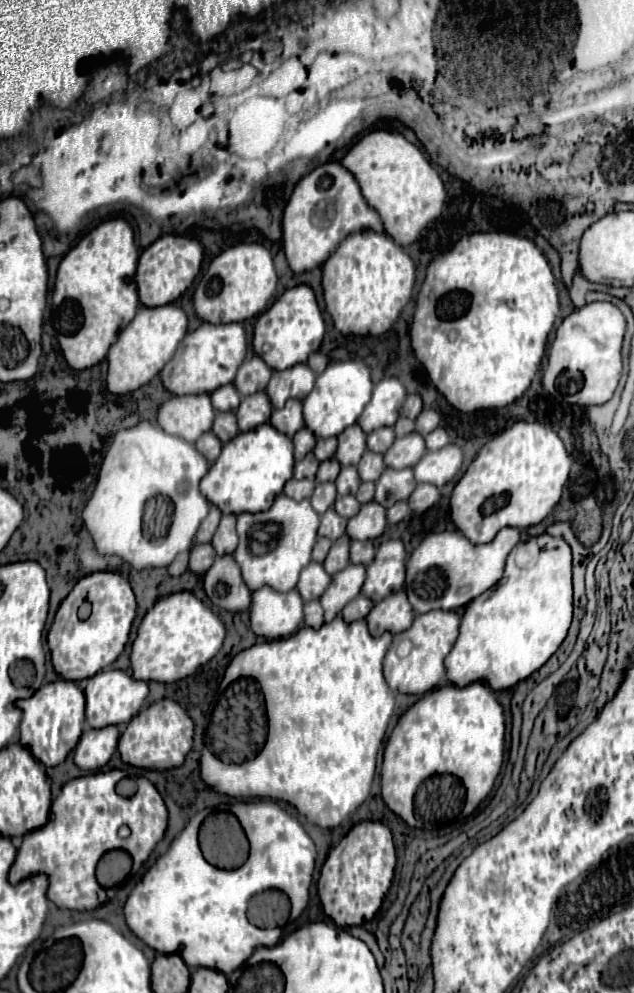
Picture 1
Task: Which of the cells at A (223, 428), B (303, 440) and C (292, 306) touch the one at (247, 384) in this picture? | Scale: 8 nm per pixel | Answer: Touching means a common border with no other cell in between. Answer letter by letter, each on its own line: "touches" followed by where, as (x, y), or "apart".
A: apart
B: apart
C: touches (263, 360)

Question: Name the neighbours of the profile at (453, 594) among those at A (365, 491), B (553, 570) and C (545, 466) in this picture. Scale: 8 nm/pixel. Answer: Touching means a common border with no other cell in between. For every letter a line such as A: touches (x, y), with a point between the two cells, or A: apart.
A: apart
B: touches (498, 579)
C: touches (491, 540)

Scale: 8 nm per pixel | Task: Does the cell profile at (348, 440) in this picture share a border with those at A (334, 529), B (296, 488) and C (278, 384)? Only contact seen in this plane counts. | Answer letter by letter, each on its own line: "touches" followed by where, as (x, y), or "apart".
A: apart
B: apart
C: apart

